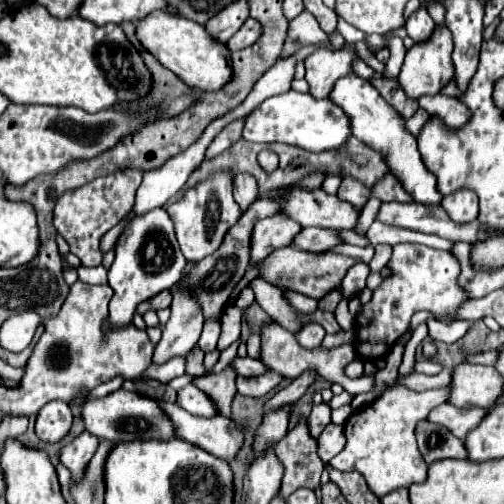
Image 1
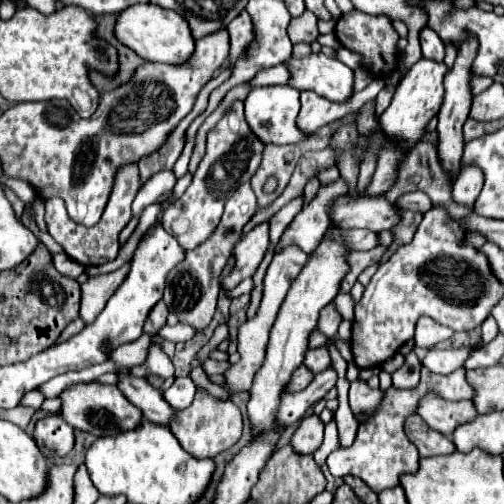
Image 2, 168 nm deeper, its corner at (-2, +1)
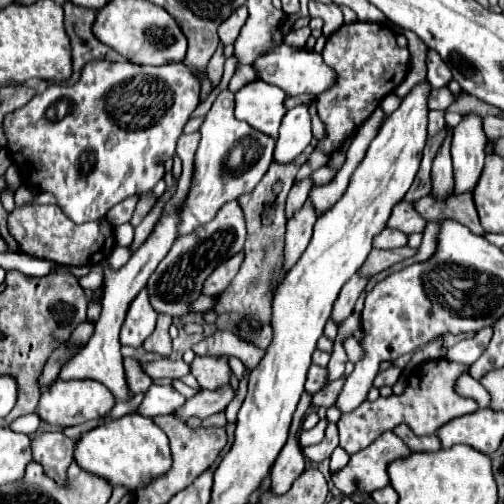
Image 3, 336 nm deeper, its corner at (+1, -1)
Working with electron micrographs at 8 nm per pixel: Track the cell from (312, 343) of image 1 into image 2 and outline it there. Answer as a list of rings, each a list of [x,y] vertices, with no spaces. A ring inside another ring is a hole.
[[[329,304],[329,306],[325,306],[325,308],[321,310],[321,314],[319,314],[317,330],[319,330],[327,340],[333,340],[333,336],[337,334],[339,322],[341,322],[341,316],[339,316],[337,310]]]

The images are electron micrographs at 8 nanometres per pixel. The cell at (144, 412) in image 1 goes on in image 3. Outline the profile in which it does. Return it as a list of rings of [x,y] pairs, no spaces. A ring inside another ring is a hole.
[[[56,380],[50,384],[50,388],[40,396],[36,414],[54,426],[66,428],[66,426],[76,426],[76,424],[84,424],[88,420],[96,420],[102,418],[112,406],[116,404],[116,398],[110,394],[110,390],[106,390],[106,386],[102,386],[100,382],[86,382],[86,380]]]

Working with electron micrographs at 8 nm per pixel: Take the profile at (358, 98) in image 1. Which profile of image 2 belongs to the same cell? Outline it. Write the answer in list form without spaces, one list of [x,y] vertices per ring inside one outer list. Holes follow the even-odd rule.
[[[311,54],[301,60],[289,60],[289,86],[313,90],[331,102],[347,102],[353,96],[353,70],[325,54]]]

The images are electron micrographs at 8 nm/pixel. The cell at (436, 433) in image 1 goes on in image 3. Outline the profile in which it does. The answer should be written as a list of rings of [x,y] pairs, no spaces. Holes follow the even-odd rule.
[[[400,424],[394,428],[394,434],[398,438],[404,440],[404,444],[412,450],[412,452],[434,452],[440,448],[440,440],[432,434],[432,436],[416,436],[408,426]]]

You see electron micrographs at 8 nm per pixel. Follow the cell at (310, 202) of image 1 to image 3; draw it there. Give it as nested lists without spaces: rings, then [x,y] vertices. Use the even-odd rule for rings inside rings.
[[[402,200],[398,206],[394,206],[394,214],[390,216],[388,228],[396,228],[396,230],[404,230],[404,234],[412,234],[412,232],[424,232],[426,224],[428,220],[414,210],[414,204]]]

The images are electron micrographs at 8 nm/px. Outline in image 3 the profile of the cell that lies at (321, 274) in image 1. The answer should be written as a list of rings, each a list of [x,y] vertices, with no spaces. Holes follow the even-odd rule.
[[[404,246],[404,248],[394,248],[394,250],[380,250],[380,248],[374,248],[372,252],[370,252],[370,256],[366,258],[366,262],[364,262],[364,266],[362,266],[362,274],[378,274],[378,272],[382,272],[382,270],[388,270],[392,264],[396,264],[396,262],[402,262],[402,260],[406,260],[406,258],[412,258],[412,256],[416,256],[416,248],[408,248],[408,246]]]

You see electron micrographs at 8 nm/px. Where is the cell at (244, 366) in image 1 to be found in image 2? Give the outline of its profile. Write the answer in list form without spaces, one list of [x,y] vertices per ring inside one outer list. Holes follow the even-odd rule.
[[[207,358],[207,360],[203,362],[205,372],[209,372],[211,376],[213,376],[213,374],[225,374],[225,370],[229,370],[229,366],[231,366],[229,360],[225,360],[225,362],[215,362],[215,360]]]

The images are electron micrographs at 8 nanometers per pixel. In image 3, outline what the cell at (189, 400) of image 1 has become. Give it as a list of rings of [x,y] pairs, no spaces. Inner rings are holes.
[[[152,384],[146,394],[142,404],[138,406],[138,414],[146,416],[146,418],[154,418],[154,416],[162,416],[162,414],[172,414],[178,406],[182,406],[186,398],[176,392],[172,386],[158,386]]]

